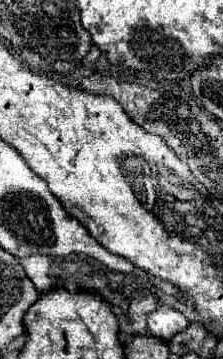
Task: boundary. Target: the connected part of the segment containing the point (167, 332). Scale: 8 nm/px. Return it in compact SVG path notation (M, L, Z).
M159 306L155 312L147 314L147 330L165 342L171 340L175 334L183 332L187 326L189 320L171 306Z

